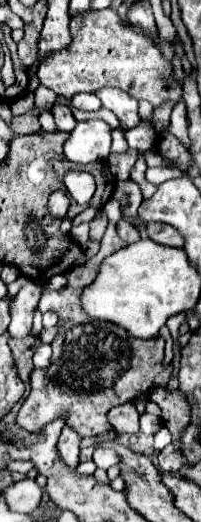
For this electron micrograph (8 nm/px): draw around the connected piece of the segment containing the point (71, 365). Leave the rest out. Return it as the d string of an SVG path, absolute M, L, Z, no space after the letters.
M109 223L107 231L101 239L99 253L89 259L85 265L73 267L65 273L67 285L59 291L43 289L39 311L53 311L57 313L59 321L59 335L51 343L53 347L53 361L45 369L35 369L31 373L31 393L23 401L19 413L17 413L17 425L39 433L43 427L67 413L65 425L69 425L75 433L81 437L87 435L99 435L103 431L109 431L107 423L107 411L117 403L127 403L135 399L139 393L149 391L157 385L165 387L169 381L171 367L163 367L163 339L133 339L127 335L127 331L121 331L119 327L113 327L111 323L97 323L89 319L81 307L79 307L79 295L83 287L87 287L93 281L93 275L97 273L97 263L101 263L103 257L111 255L113 251L121 249L125 243L117 235L117 225Z

